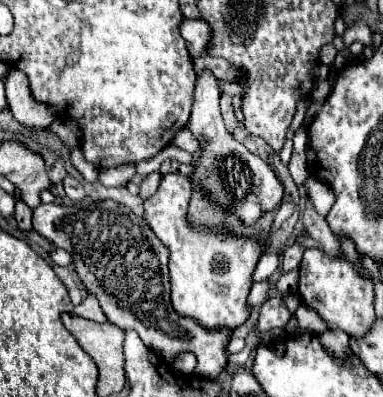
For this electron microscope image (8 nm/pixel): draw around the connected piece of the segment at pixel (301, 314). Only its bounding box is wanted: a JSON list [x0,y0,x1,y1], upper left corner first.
[295,304,325,334]

